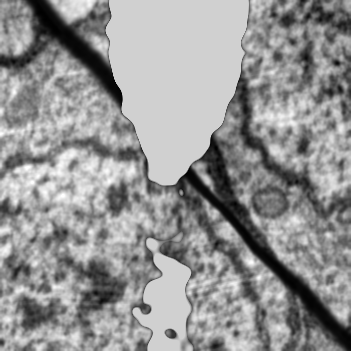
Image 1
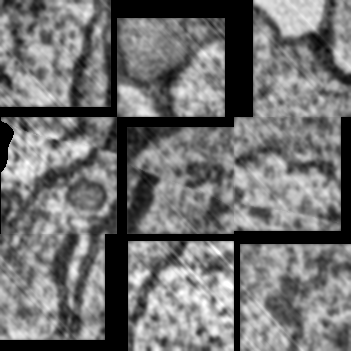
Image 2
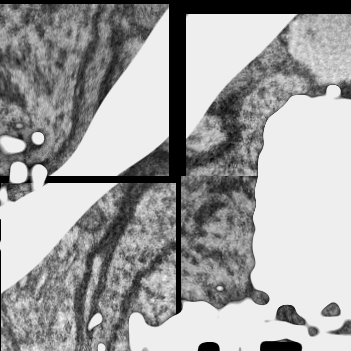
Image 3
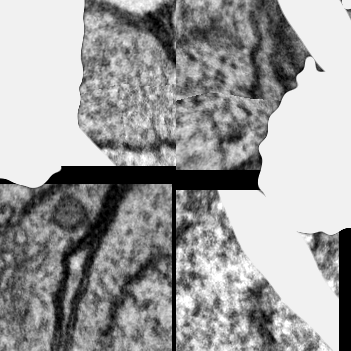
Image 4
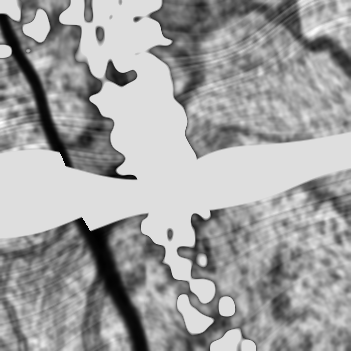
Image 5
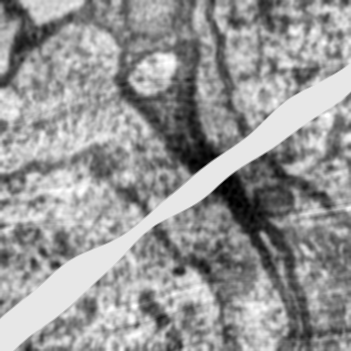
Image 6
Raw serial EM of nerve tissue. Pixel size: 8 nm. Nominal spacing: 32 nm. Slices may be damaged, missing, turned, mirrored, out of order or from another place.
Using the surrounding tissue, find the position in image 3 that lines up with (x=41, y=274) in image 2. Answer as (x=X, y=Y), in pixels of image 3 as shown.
(x=62, y=309)

